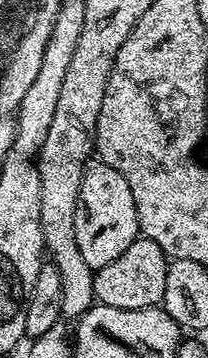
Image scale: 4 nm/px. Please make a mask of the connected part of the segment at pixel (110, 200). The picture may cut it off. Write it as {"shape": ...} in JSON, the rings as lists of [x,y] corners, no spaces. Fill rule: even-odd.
{"shape":[[[93,157],[88,160],[82,173],[82,189],[78,193],[78,205],[76,206],[76,216],[74,217],[74,237],[86,265],[90,265],[93,272],[102,269],[102,265],[110,265],[110,261],[115,261],[140,235],[138,225],[138,213],[134,209],[134,193],[130,193],[130,185],[126,185],[126,177],[118,173],[110,165],[106,165],[103,159]]]}

